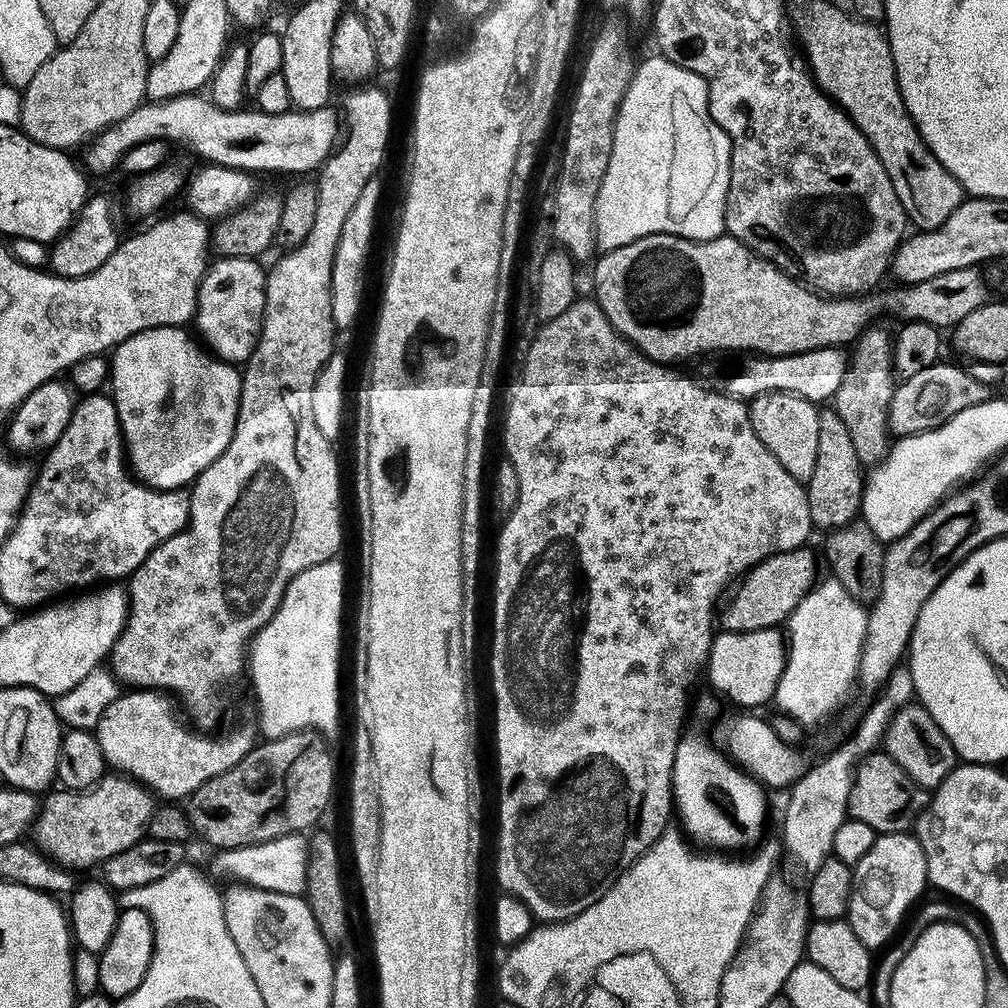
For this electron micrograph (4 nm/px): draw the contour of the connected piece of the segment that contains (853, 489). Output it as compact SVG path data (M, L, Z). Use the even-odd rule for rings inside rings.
M835 407L824 408L818 418L818 454L814 474L806 483L813 529L841 528L857 519L861 515L860 503L864 497L865 479L865 469L854 450L854 442L842 418L838 418Z

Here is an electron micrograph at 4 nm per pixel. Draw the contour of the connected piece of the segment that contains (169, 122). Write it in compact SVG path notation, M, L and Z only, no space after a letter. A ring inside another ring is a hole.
M204 94L154 100L141 104L126 114L122 122L111 124L99 132L83 149L82 164L93 177L108 176L115 168L117 170L121 167L124 155L133 150L134 146L147 140L165 140L173 145L193 144L201 161L221 164L224 168L238 168L249 174L312 174L332 155L341 135L342 120L334 108L329 106L309 112L289 110L282 114L266 114L259 110L244 112L245 110L219 108Z

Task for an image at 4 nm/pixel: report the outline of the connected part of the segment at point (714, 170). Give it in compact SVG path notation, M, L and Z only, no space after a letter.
M653 54L649 60L641 59L636 65L636 72L632 75L630 86L620 103L614 126L614 146L610 150L610 162L606 166L606 174L602 178L602 186L598 190L596 199L596 247L601 253L626 246L643 236L650 234L674 234L687 240L713 240L715 236L725 235L724 211L728 197L728 183L730 182L730 158L732 144L728 136L714 122L708 112L708 83L698 74L670 62L665 56Z

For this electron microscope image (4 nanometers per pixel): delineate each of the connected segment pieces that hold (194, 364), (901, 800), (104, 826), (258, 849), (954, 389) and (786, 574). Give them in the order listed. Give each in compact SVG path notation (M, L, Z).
M179 327L139 332L123 340L110 356L110 395L116 401L126 459L137 480L161 490L191 485L226 450L240 409L241 369L209 354L184 331Z
M883 750L871 752L856 766L856 772L852 776L852 789L850 790L850 802L848 814L851 819L858 822L866 822L877 834L885 832L907 832L916 823L920 811L928 805L929 793L919 788Z
M105 774L93 788L56 791L49 791L43 797L40 810L36 814L36 822L30 829L30 836L48 859L63 864L69 870L81 870L80 868L88 868L91 864L103 865L104 860L118 854L118 850L126 850L139 840L145 839L148 823L152 821L152 814L158 807L149 789L131 776L123 774Z
M295 832L282 838L274 838L270 842L261 844L251 844L245 848L226 848L215 853L212 860L211 875L217 876L220 880L232 880L228 882L239 882L244 886L270 890L271 892L281 892L291 896L304 896L306 890L306 866L308 865L308 842L301 833Z
M944 363L926 366L926 370L918 370L918 374L910 374L897 383L888 411L888 431L893 437L917 436L934 430L950 422L954 414L962 414L962 410L970 410L970 406L978 406L978 402L990 398L990 385L980 380L975 371L967 372L956 364Z
M805 546L774 554L748 569L731 589L728 605L726 600L724 613L722 608L718 616L719 627L726 632L749 632L783 625L798 602L802 602L805 594L817 583L816 556L810 549Z

